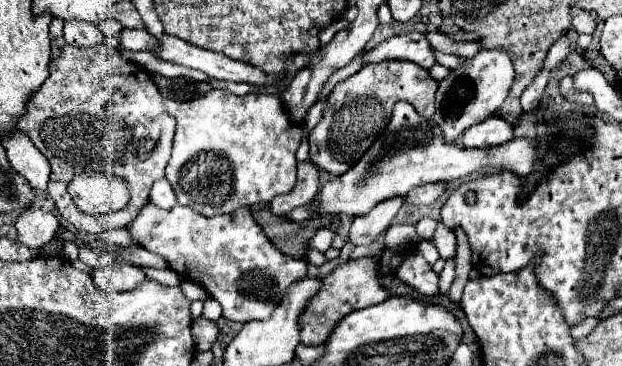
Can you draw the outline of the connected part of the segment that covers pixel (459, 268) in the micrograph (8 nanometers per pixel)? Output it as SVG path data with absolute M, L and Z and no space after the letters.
M456 228L456 244L458 244L458 250L456 250L456 278L452 282L452 288L450 288L448 296L458 302L460 296L462 296L462 290L468 282L468 274L472 270L470 248L468 248L468 242L466 242L466 234L460 228Z

